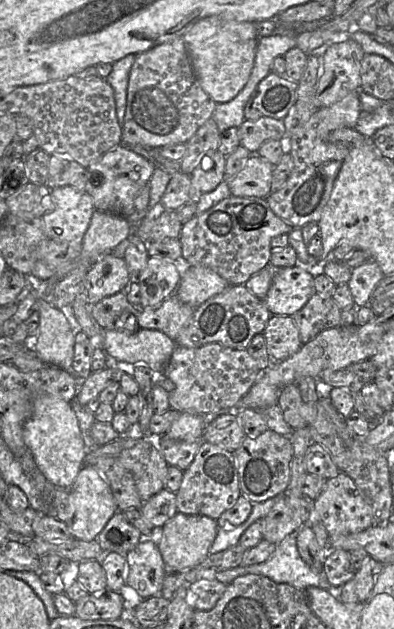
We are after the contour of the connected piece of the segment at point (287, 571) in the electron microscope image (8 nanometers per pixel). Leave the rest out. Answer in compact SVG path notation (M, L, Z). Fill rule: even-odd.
M296 533L286 536L265 562L227 570L215 570L212 579L229 584L235 578L246 574L266 576L276 583L285 583L300 590L306 590L308 587L331 590L334 593L338 590L331 588L324 571L313 569L302 559L297 548Z

